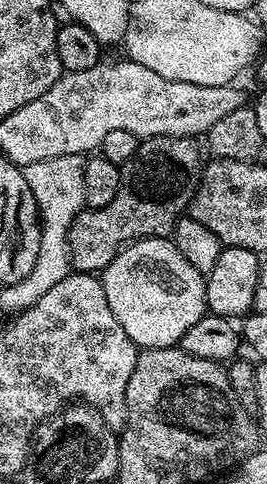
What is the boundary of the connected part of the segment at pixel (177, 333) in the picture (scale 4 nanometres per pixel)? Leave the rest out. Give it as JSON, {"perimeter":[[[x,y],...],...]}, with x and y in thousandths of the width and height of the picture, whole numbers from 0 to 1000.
{"perimeter":[[[547,488],[539,496],[513,496],[502,504],[479,504],[423,533],[423,541],[408,541],[408,550],[386,556],[378,576],[393,591],[393,616],[408,616],[408,640],[423,640],[423,657],[438,657],[438,665],[453,665],[453,682],[468,682],[468,690],[483,690],[483,698],[506,711],[509,721],[543,719],[652,719],[674,709],[693,690],[693,682],[708,682],[738,665],[753,665],[760,653],[779,651],[775,643],[775,581],[764,564],[742,562],[723,550],[708,550],[708,539],[678,527],[678,517],[663,517],[652,494],[622,488]]]}

